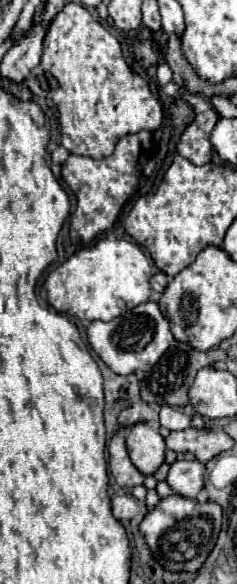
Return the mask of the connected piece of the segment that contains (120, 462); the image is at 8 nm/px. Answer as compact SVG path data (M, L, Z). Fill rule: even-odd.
M118 429L116 435L112 437L110 441L110 447L108 447L108 465L110 465L110 473L112 477L116 479L116 483L130 491L134 485L142 485L144 483L144 475L132 465L130 457L128 457L128 451L126 451L126 431L124 429Z

